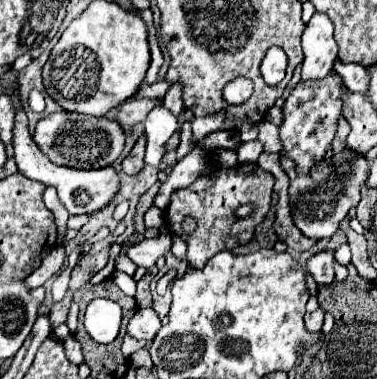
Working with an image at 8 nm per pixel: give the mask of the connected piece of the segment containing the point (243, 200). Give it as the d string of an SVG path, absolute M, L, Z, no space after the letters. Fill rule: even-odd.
M241 163L235 169L219 169L213 175L201 175L193 185L177 189L171 193L171 203L163 215L163 221L171 235L181 237L187 243L187 259L193 267L201 269L209 257L219 251L233 249L251 241L255 227L265 219L273 193L273 175L259 169L257 163ZM241 205L253 205L249 217L237 217L235 211ZM191 215L197 219L197 229L193 235L187 235L181 229L183 219Z

